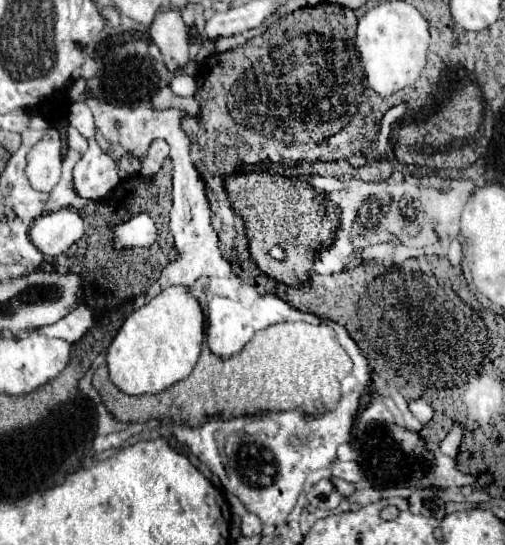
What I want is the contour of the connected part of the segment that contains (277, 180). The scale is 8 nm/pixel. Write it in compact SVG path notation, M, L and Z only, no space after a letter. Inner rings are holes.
M269 171L235 173L229 179L225 179L225 189L233 209L245 221L249 251L255 265L267 277L281 281L285 285L307 285L315 263L315 251L319 253L327 249L337 235L341 209L335 203L331 203L325 193L317 191L309 181L289 179ZM273 245L281 245L285 249L285 261L275 261L269 257L269 249Z

